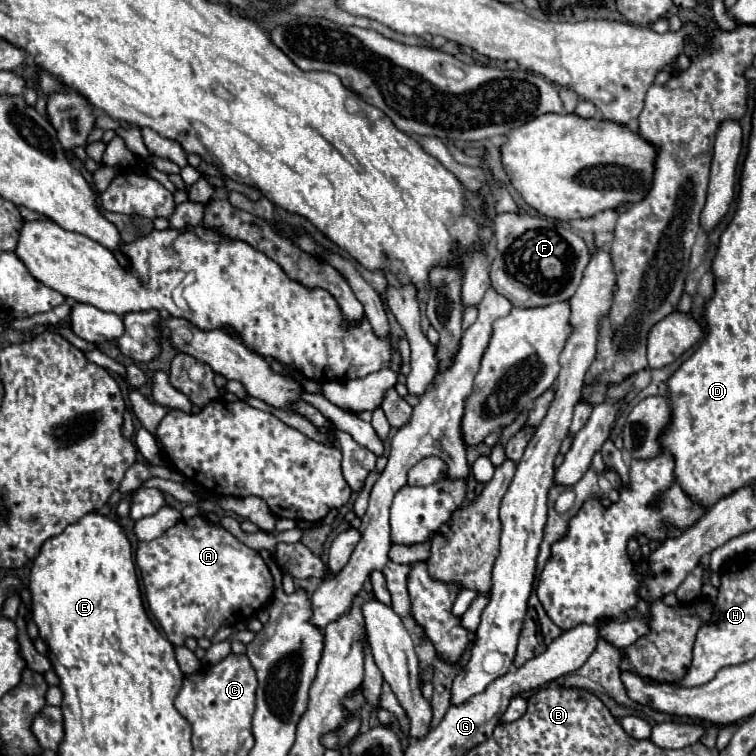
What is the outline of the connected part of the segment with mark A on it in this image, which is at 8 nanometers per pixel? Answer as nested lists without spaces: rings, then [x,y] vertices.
[[[203,515],[181,519],[171,529],[167,529],[161,537],[139,543],[137,565],[143,575],[149,609],[159,621],[159,625],[163,627],[167,639],[175,647],[185,645],[185,639],[189,637],[213,639],[213,635],[221,627],[235,625],[239,621],[247,621],[255,617],[263,607],[269,605],[275,591],[273,575],[265,565],[265,561],[261,559],[261,555],[249,549],[247,545],[243,545],[237,537],[233,537],[223,527],[211,523]]]

